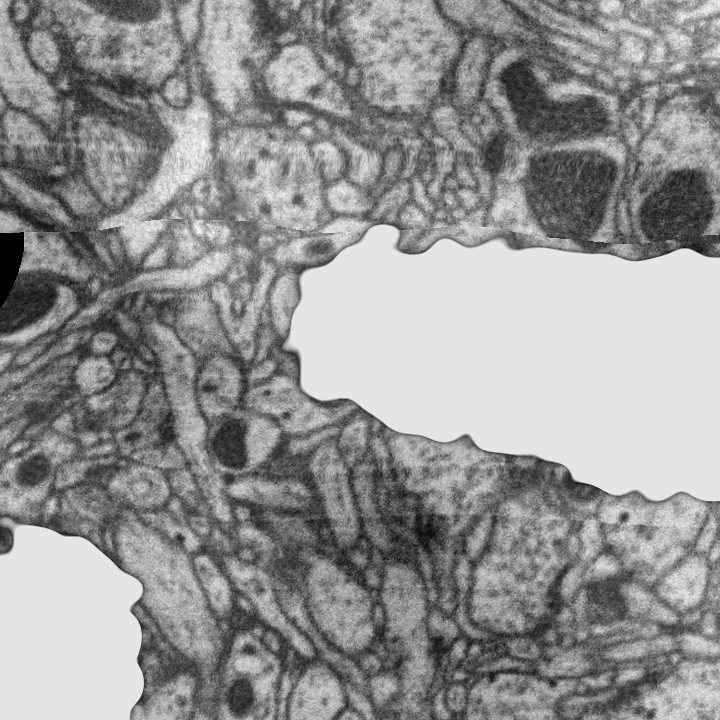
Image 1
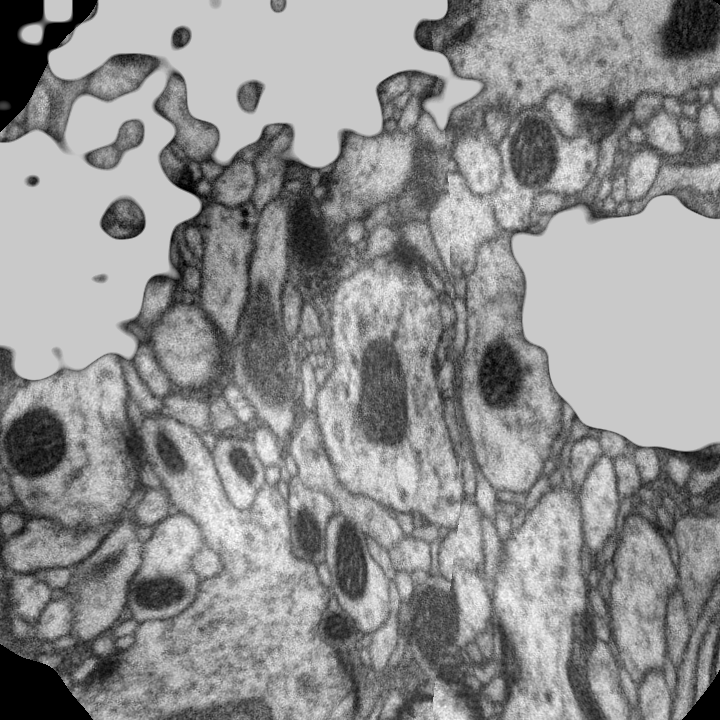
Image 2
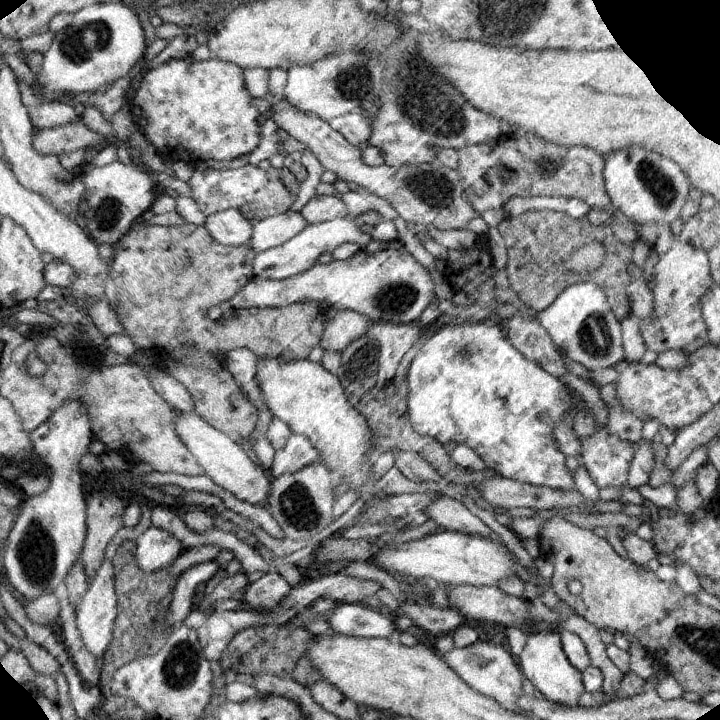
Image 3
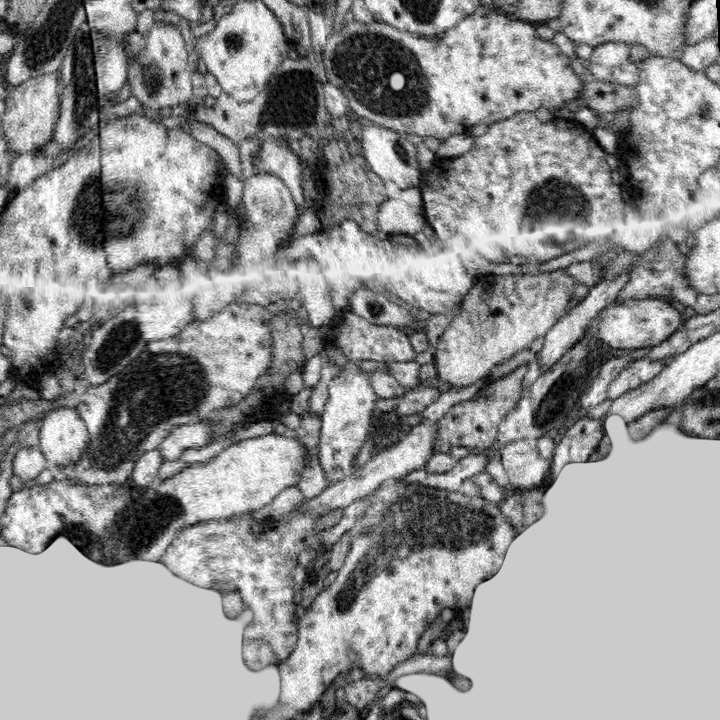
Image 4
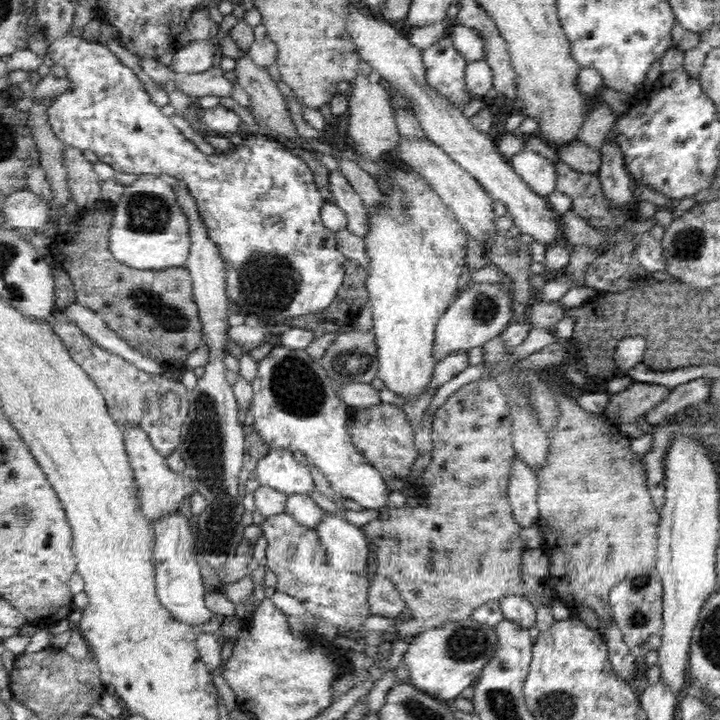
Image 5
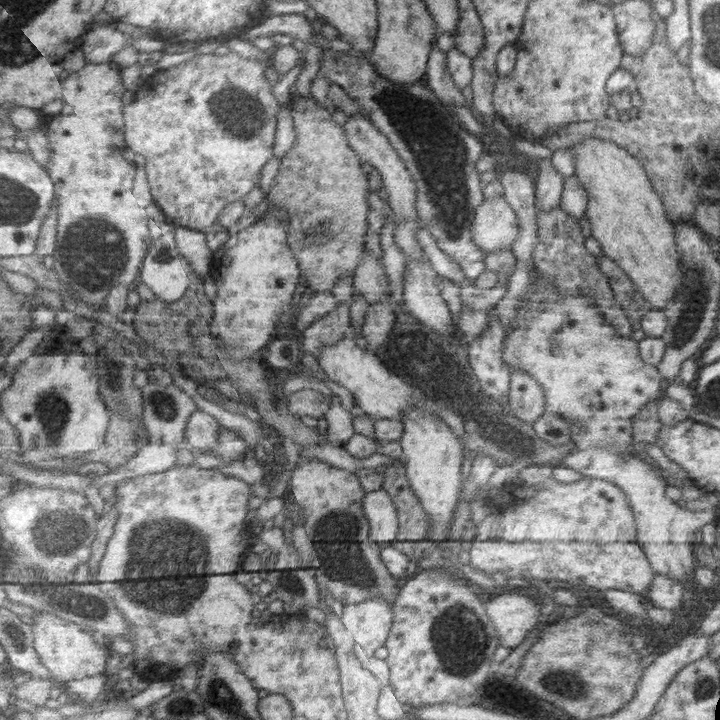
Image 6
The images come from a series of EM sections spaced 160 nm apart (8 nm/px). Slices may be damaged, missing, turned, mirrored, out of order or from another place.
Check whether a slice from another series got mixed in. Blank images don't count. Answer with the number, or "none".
2

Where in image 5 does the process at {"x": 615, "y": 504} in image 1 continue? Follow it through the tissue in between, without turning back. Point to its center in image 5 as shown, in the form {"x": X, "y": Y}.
{"x": 23, "y": 211}

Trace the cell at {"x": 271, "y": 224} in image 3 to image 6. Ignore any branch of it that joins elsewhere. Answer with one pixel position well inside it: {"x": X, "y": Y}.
{"x": 384, "y": 527}

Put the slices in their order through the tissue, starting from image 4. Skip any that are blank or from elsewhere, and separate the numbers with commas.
4, 6, 1, 3, 5

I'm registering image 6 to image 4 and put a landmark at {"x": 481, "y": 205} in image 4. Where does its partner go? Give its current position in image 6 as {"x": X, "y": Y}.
{"x": 203, "y": 178}

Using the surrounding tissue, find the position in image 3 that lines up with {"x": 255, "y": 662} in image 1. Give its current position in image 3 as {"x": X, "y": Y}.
{"x": 465, "y": 655}

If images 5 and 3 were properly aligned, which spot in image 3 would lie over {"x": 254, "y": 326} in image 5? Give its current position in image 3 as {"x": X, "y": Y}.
{"x": 465, "y": 306}

